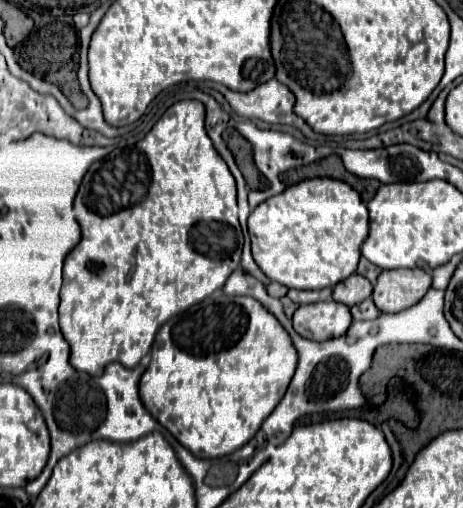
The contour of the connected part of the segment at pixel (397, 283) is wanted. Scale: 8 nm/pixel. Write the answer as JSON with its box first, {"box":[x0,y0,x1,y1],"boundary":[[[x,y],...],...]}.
{"box":[372,269,432,313],"boundary":[[[386,269],[378,275],[372,299],[382,313],[412,307],[428,291],[432,277],[422,269]]]}

